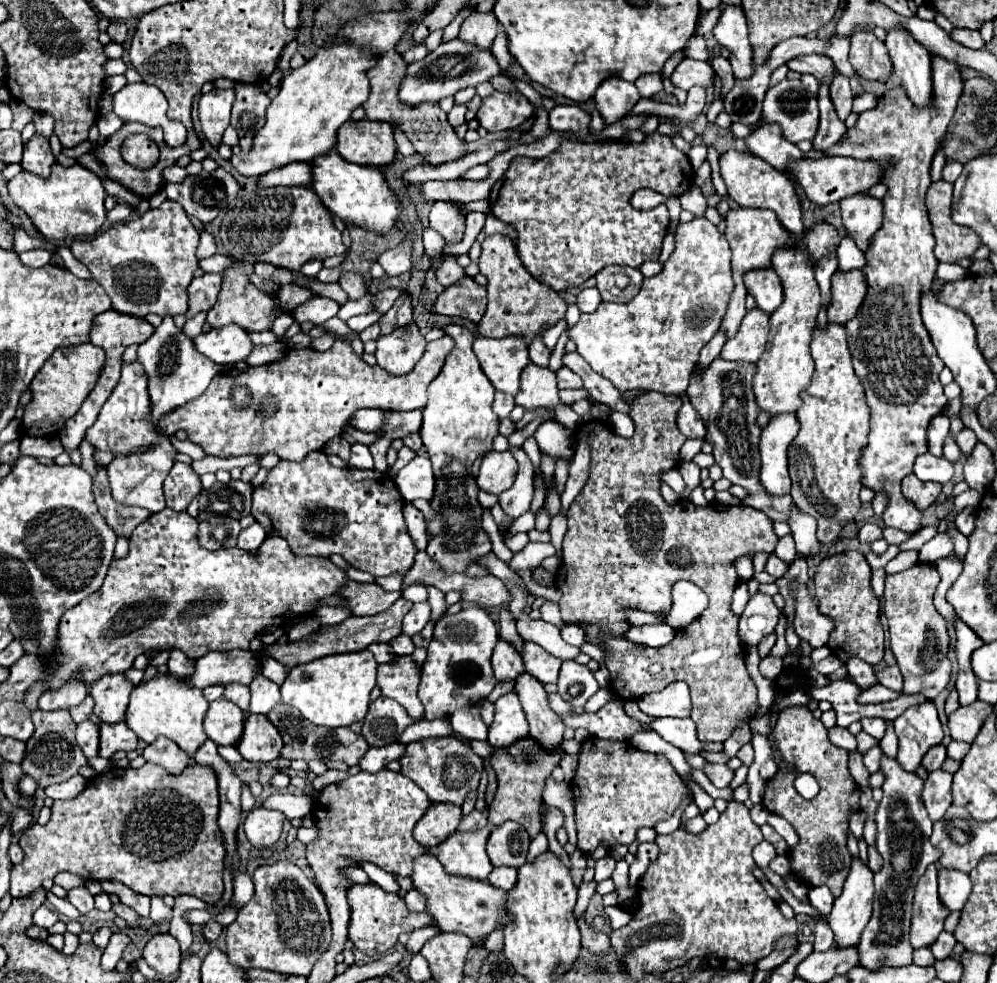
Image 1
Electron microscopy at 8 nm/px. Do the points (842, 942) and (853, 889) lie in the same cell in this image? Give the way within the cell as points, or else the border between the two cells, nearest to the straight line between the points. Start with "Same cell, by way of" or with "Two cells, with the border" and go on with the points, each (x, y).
Same cell, by way of (841, 917)

